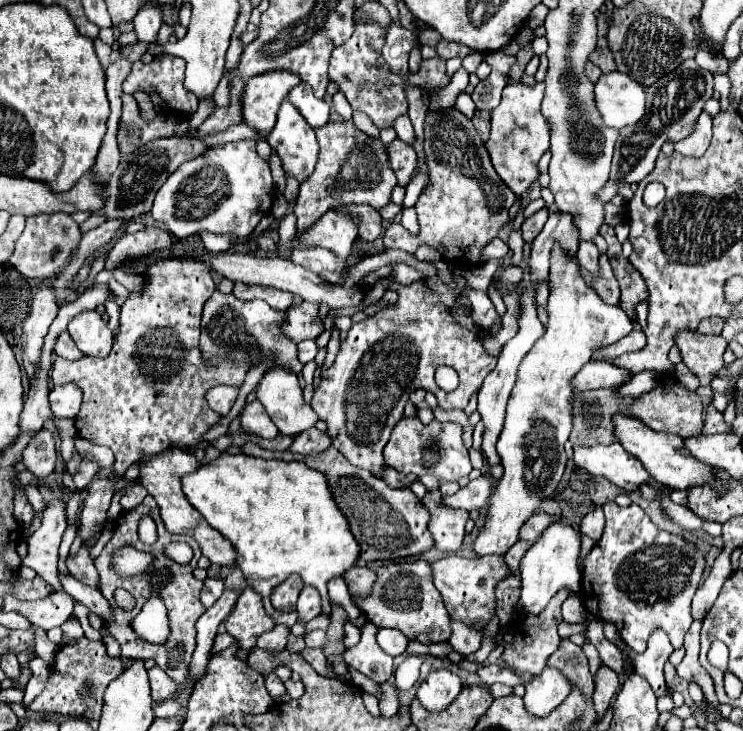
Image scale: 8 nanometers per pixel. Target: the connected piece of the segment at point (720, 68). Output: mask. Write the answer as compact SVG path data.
M699 49L697 51L697 55L695 55L695 63L703 69L709 69L711 73L727 73L727 59L725 57L719 57L719 61L711 55L711 53L707 53L707 51L703 51L703 49Z

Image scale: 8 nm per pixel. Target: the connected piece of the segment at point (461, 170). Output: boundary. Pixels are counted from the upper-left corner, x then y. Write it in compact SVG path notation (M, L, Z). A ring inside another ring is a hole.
M443 109L443 111L427 111L425 117L425 163L429 167L429 183L419 195L419 201L415 205L417 217L419 217L419 233L409 233L402 225L391 224L385 229L383 245L385 249L401 249L407 253L415 253L417 247L429 245L435 249L451 267L465 269L465 267L481 267L483 261L483 249L485 245L497 237L497 233L509 225L509 207L515 201L515 195L499 175L495 173L489 153L485 149L483 139L479 137L477 129L473 127L471 119L465 117L457 109Z

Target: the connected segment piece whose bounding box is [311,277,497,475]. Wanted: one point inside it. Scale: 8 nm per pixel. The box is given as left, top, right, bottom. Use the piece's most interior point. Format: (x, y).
(385, 358)

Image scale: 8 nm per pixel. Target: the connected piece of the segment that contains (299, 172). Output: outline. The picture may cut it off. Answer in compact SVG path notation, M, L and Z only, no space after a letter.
M287 99L281 103L277 123L267 141L271 149L281 157L289 177L303 183L315 171L319 145L313 127L307 125L303 115Z

